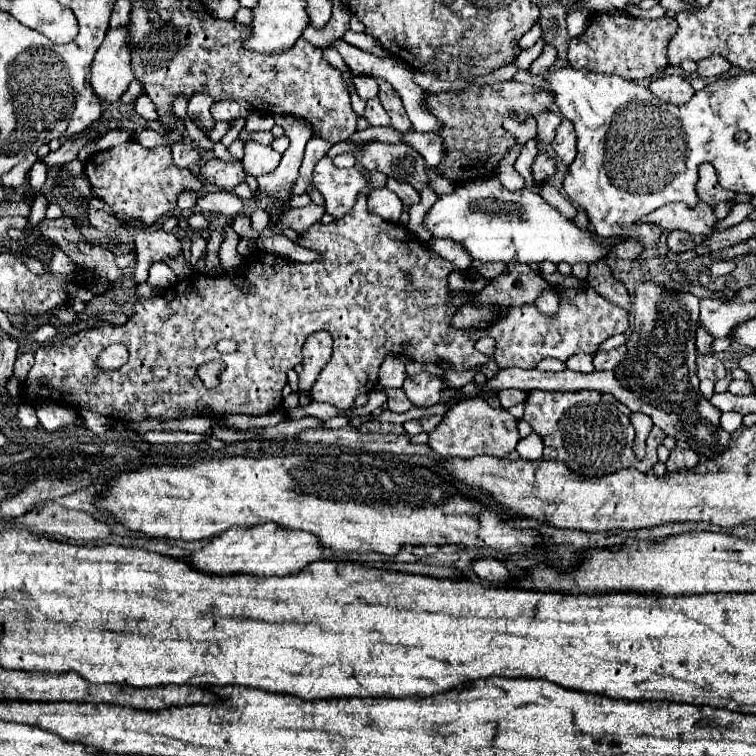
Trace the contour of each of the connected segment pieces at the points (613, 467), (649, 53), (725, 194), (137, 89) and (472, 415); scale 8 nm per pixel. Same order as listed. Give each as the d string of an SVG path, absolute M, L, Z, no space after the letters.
M534 389L526 397L524 421L530 423L534 433L544 439L544 459L554 459L566 463L572 471L588 477L608 475L626 467L634 467L640 473L648 473L656 457L656 447L666 439L662 429L652 427L646 439L646 457L638 459L634 455L634 427L630 419L618 411L616 405L604 403L596 391L576 391L576 393L552 393Z
M624 11L594 15L588 29L572 37L568 47L568 63L572 69L588 69L592 73L618 75L630 81L650 81L656 73L660 75L668 67L668 43L676 33L678 23L670 17L660 17L654 21L636 19Z
M702 163L700 165L700 179L696 183L696 189L698 189L698 195L704 203L708 205L716 205L720 201L732 201L736 199L736 193L732 193L730 189L724 189L720 183L718 183L718 177L716 177L716 171L710 163Z
M132 81L130 87L128 87L128 91L122 95L122 103L134 103L142 93L144 93L142 85L138 81Z
M472 397L466 401L458 401L450 407L440 425L430 433L430 449L440 457L462 457L472 459L476 455L494 455L506 457L514 447L520 435L516 433L516 419L506 409L492 409L486 399Z

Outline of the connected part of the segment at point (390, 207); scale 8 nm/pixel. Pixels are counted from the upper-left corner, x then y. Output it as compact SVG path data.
M372 189L368 193L368 209L374 215L380 215L384 221L398 223L402 215L402 201L390 189Z

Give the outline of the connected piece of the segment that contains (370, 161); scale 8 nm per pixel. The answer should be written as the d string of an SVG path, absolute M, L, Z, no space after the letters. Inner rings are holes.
M348 139L332 145L332 149L328 151L330 157L336 157L340 153L352 153L362 169L380 171L386 177L414 185L418 191L428 185L426 161L408 145L392 145L382 141L354 143L352 139Z

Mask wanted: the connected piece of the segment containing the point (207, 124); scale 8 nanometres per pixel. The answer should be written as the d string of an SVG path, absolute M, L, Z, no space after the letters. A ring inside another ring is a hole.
M196 95L188 101L188 117L200 127L204 133L208 133L214 127L214 117L210 115L210 105L214 103L212 97L206 95Z

